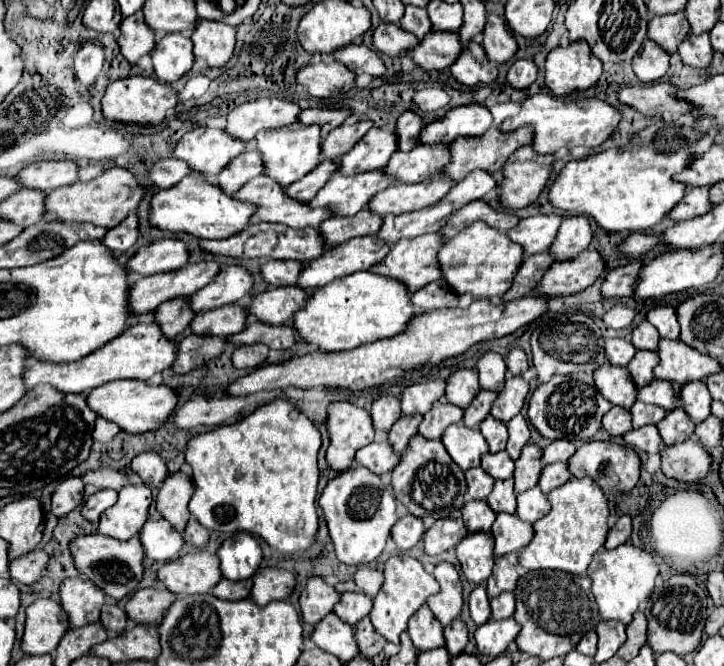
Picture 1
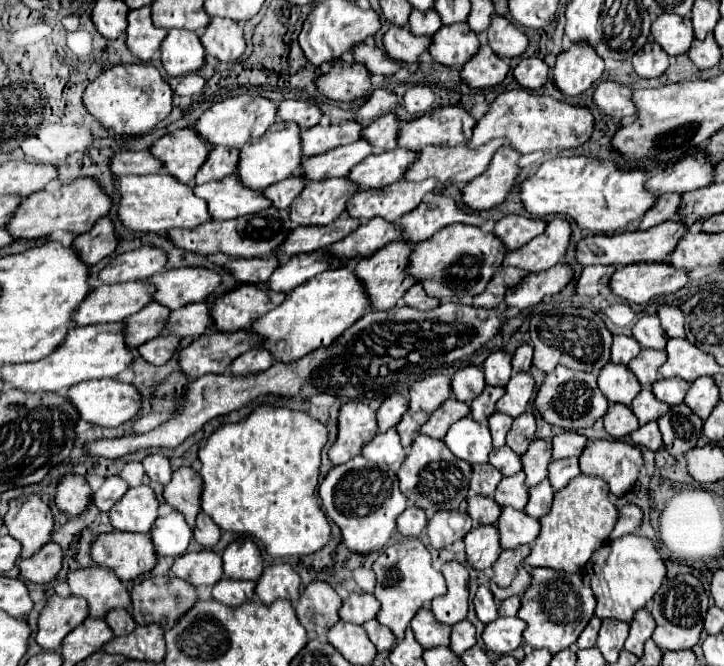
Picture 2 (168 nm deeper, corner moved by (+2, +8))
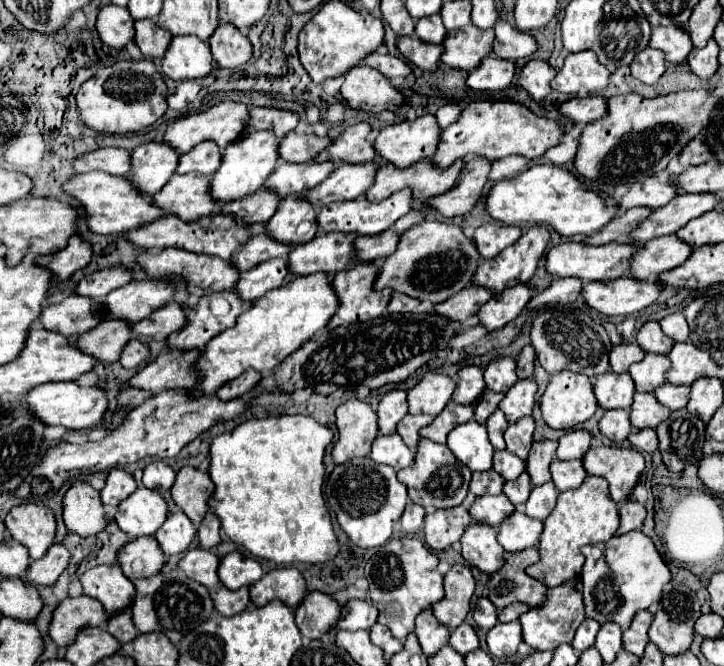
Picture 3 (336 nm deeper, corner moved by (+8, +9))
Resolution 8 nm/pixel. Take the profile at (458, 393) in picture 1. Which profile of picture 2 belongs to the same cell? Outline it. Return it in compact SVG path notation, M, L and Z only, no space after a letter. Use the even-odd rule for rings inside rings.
M463 366L459 368L453 378L451 378L451 390L453 390L453 396L461 402L471 402L475 400L481 390L485 386L485 378L483 378L483 372L475 366Z

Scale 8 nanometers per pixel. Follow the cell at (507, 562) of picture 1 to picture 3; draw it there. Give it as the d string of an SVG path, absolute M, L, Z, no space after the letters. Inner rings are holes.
M535 547L511 553L505 565L491 575L489 579L489 599L497 609L503 609L515 601L521 601L529 607L543 605L547 597L547 587L541 581L535 581L525 573L527 565L539 561L539 551Z

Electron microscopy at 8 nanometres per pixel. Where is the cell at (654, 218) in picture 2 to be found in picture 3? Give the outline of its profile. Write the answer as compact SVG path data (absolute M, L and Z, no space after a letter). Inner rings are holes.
M637 207L637 209L629 209L625 213L619 213L617 217L613 217L613 221L609 221L609 225L605 225L605 229L589 235L587 239L583 239L583 243L587 245L605 245L605 243L613 243L613 241L623 241L623 237L627 233L631 233L647 215L651 213L651 209L647 207Z

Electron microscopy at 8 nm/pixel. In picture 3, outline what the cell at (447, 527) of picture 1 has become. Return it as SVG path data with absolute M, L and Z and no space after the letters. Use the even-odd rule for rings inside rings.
M463 505L453 509L435 509L425 515L425 541L431 549L443 551L461 539L469 523L469 511Z

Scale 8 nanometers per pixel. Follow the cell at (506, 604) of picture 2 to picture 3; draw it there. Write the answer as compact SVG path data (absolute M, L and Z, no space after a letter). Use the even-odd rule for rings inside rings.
M511 603L511 605L507 605L503 611L499 611L499 621L503 621L503 623L515 621L515 619L519 619L523 613L527 613L527 611L529 611L527 605L523 605L523 603Z

